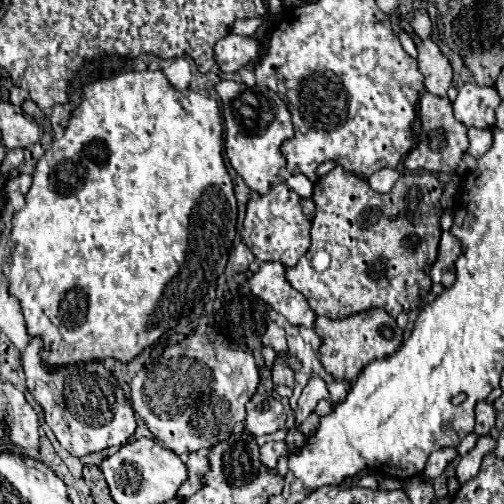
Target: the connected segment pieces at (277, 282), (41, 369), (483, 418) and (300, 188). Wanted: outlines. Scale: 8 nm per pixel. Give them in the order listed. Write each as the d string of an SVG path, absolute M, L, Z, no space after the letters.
M262 262L260 270L240 290L262 298L294 326L312 326L316 318L314 310L308 306L306 298L288 284L284 272L286 266L282 262Z
M32 338L22 352L22 368L28 392L42 406L46 424L52 428L58 442L74 456L86 456L110 446L124 446L136 430L136 418L112 372L108 372L100 360L50 370L42 364L40 352L42 338Z
M488 400L478 402L478 406L476 406L476 428L474 428L474 432L478 436L488 436L494 426L496 426L494 404L488 402Z
M292 174L286 178L286 184L300 196L300 198L310 198L314 184L304 176L304 174Z

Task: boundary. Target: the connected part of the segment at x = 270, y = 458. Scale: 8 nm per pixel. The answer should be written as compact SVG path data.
M268 442L260 448L260 462L268 468L268 470L274 470L276 468L276 462L278 458L286 454L286 446L284 442Z

